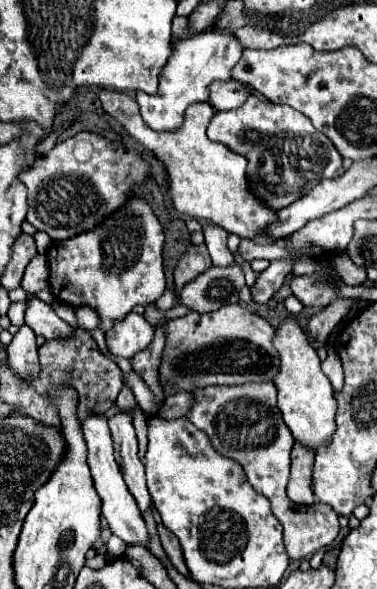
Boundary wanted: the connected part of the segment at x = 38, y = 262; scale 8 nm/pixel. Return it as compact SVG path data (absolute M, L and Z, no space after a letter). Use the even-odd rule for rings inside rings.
M36 255L30 265L26 267L26 273L22 277L22 283L20 287L28 293L28 295L36 295L38 291L46 289L48 287L48 275L50 275L50 269L48 269L48 261L44 255Z

